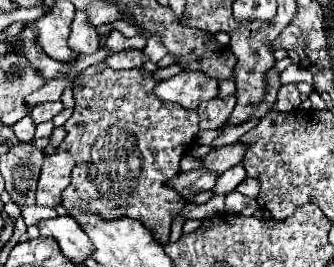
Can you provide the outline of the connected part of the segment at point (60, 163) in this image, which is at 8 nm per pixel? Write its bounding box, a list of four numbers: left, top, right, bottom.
[37,151,73,207]

